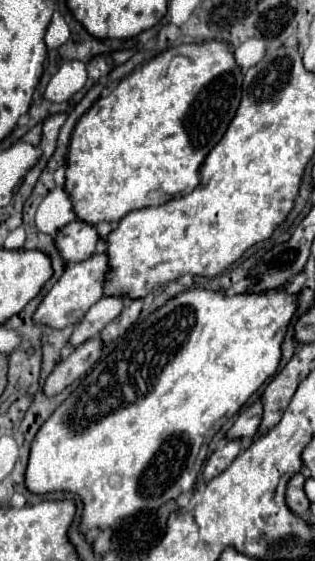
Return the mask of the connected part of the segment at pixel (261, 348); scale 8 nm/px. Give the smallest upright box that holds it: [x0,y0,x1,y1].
[25,286,297,532]

